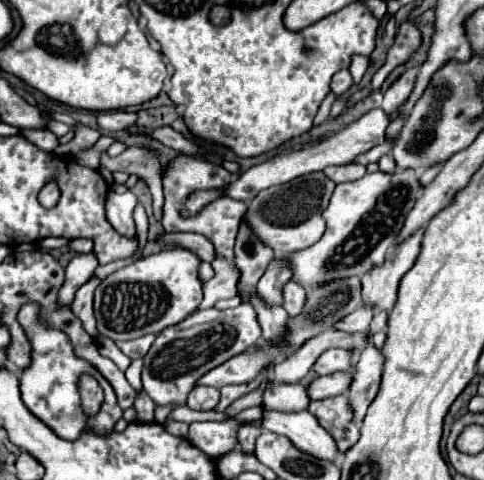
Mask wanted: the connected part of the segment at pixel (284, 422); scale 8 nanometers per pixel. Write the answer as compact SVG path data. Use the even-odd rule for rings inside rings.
M262 409L262 427L288 437L298 449L326 461L336 461L336 443L326 429L318 425L318 419L304 411L284 413Z

